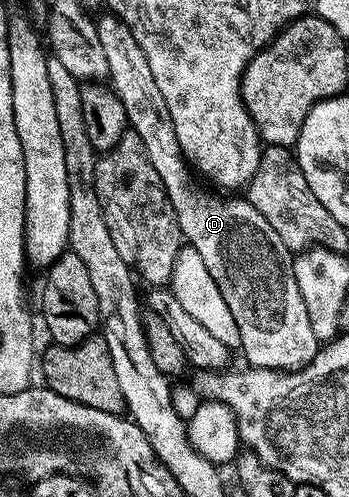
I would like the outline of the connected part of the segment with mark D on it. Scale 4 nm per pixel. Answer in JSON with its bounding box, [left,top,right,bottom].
[168,178,319,371]

